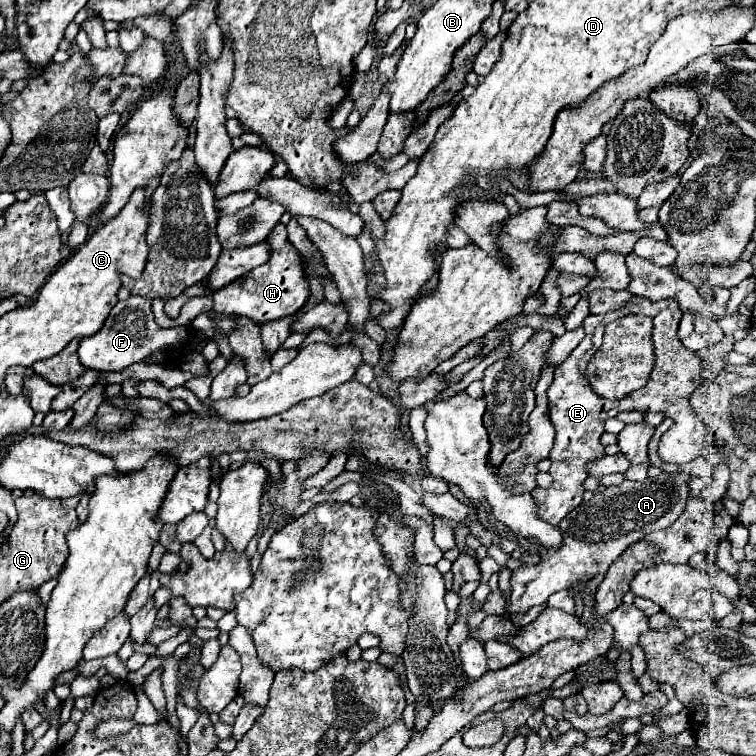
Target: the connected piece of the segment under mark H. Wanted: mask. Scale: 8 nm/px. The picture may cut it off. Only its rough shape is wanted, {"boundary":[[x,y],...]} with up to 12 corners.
{"boundary":[[285,225],[269,261],[213,291],[215,313],[257,323],[307,303],[299,251]]}

